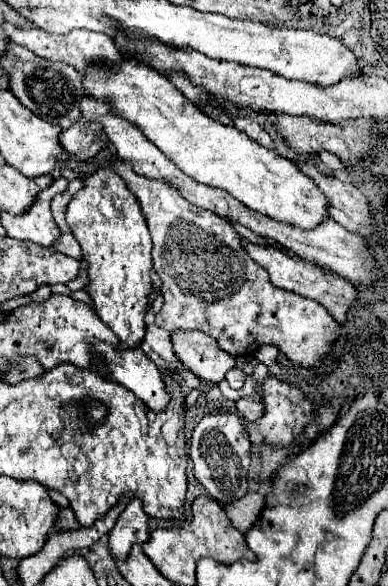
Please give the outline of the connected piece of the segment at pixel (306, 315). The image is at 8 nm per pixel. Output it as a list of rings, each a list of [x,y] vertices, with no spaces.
[[[117,157],[103,161],[103,167],[115,169],[125,179],[129,191],[139,199],[145,213],[149,233],[153,237],[153,267],[161,277],[161,295],[165,297],[163,309],[155,317],[157,327],[163,327],[165,331],[199,329],[211,335],[217,345],[233,357],[249,357],[261,345],[275,345],[293,363],[299,363],[303,367],[313,367],[321,361],[321,357],[331,349],[339,335],[339,323],[335,323],[333,317],[317,301],[273,287],[265,269],[255,265],[255,261],[251,261],[243,247],[239,247],[241,237],[233,231],[229,219],[191,205],[165,181],[139,177],[131,169],[131,165],[119,161]]]

